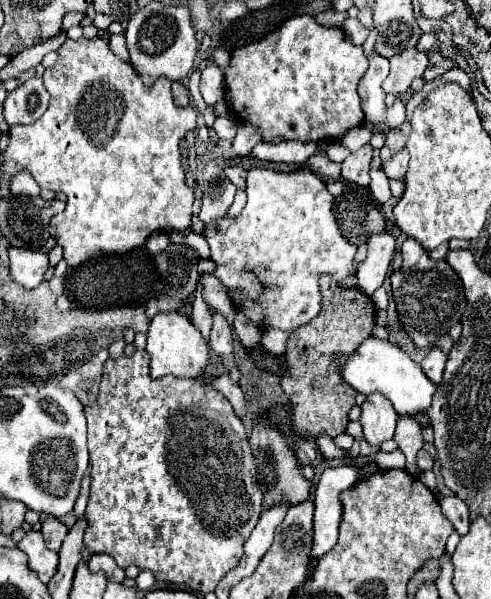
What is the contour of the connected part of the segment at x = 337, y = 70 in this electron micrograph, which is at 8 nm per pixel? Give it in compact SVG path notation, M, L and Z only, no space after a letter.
M295 16L291 20L287 20L281 28L277 28L275 32L267 34L263 40L259 42L253 42L249 46L243 46L239 50L233 52L231 56L231 66L227 68L225 72L225 88L227 88L227 98L233 100L233 112L239 120L249 120L251 124L255 124L259 130L261 130L261 136L265 142L269 142L271 138L279 136L283 140L313 140L313 142L321 142L321 140L341 140L341 136L355 128L355 126L361 126L363 124L363 110L361 110L361 102L359 102L359 96L357 96L357 84L361 80L361 76L365 74L367 70L367 56L363 52L363 48L357 48L355 44L349 42L349 38L345 36L345 32L341 28L327 28L327 26L321 26L315 22L313 16Z

